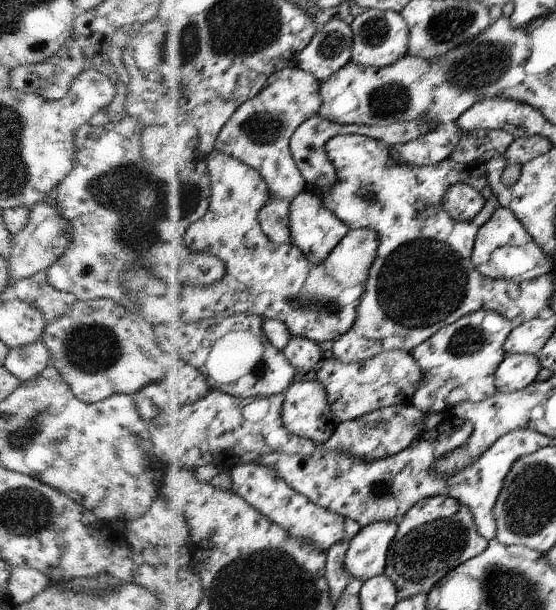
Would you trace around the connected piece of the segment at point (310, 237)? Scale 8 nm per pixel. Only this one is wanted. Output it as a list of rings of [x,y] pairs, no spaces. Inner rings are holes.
[[[305,190],[292,200],[291,223],[293,228],[293,243],[297,244],[308,256],[311,263],[321,265],[329,259],[332,251],[347,237],[352,230],[347,223],[329,209],[322,199]]]

